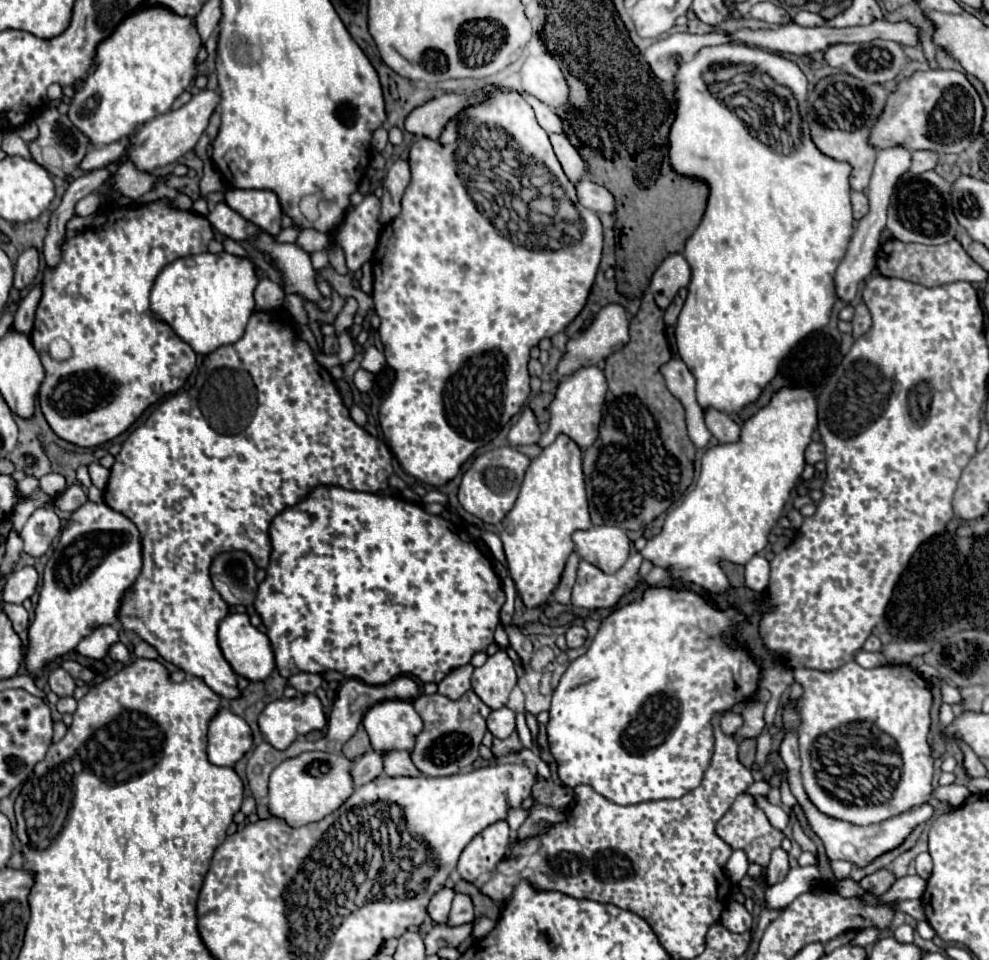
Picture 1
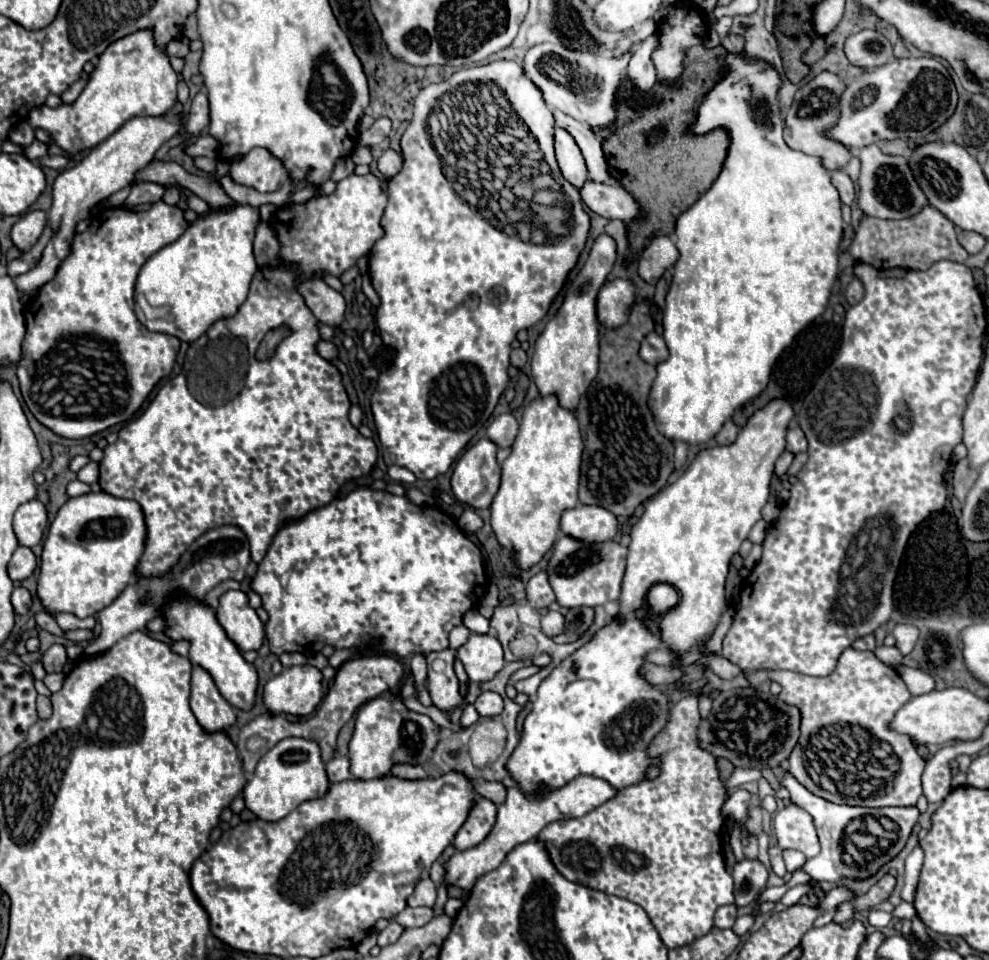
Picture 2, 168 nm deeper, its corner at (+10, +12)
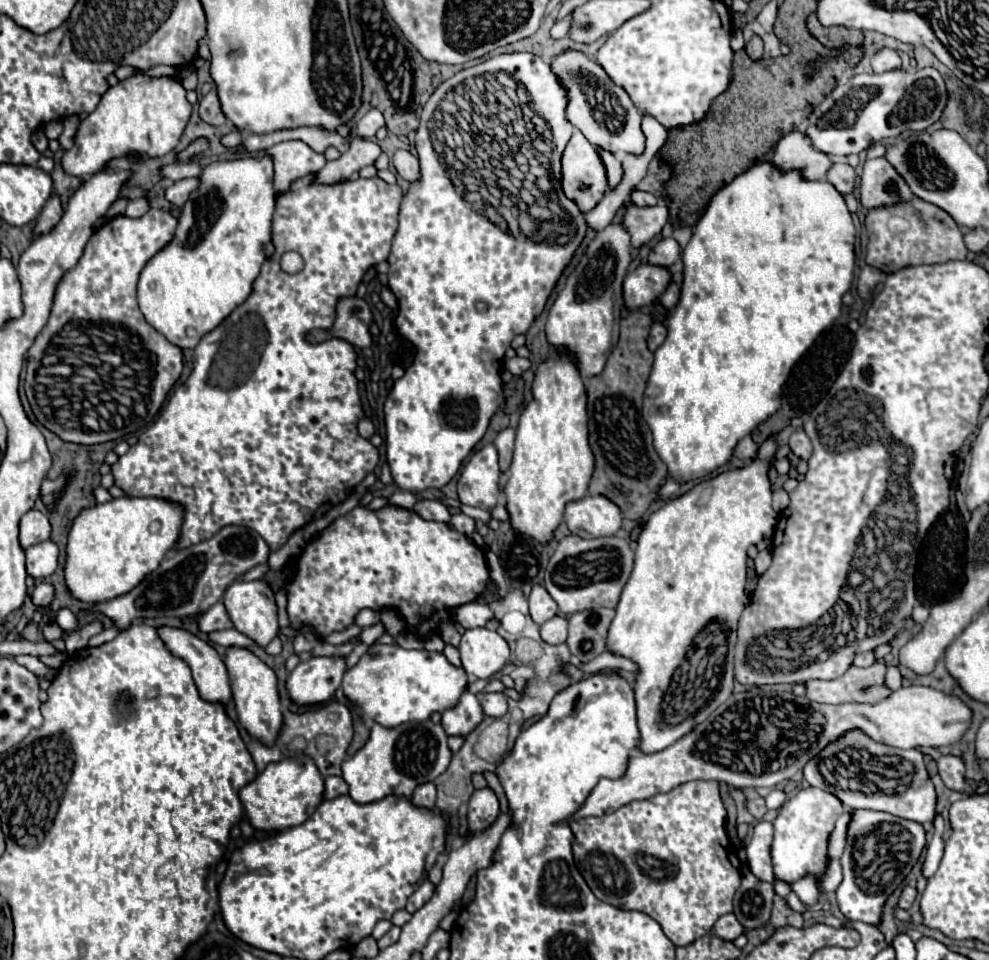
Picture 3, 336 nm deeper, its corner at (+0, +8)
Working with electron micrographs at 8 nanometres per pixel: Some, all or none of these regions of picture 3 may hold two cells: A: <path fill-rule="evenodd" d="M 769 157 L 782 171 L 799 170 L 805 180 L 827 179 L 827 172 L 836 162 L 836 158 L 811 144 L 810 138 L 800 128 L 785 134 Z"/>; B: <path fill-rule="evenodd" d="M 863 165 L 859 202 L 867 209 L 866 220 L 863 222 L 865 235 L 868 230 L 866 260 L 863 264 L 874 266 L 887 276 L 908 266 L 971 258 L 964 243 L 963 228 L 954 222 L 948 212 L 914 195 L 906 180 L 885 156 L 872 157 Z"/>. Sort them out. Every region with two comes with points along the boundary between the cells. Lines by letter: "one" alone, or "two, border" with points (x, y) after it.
A: one
B: two, border (917, 197), (909, 201), (875, 207), (867, 211)

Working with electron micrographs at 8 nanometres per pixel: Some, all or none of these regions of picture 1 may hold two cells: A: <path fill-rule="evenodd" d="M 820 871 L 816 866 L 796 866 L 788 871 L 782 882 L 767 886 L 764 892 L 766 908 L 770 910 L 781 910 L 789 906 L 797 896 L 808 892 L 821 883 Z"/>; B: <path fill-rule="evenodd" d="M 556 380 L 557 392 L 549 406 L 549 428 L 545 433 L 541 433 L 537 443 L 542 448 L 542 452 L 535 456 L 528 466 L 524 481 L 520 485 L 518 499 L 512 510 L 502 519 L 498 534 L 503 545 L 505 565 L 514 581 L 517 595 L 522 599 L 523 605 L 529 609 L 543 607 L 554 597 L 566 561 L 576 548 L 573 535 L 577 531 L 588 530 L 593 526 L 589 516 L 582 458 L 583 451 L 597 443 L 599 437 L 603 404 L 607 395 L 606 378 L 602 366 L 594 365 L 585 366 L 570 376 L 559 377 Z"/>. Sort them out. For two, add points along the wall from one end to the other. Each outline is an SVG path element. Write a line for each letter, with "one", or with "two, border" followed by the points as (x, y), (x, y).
A: one
B: two, border (542, 449), (561, 434), (565, 434), (583, 450)

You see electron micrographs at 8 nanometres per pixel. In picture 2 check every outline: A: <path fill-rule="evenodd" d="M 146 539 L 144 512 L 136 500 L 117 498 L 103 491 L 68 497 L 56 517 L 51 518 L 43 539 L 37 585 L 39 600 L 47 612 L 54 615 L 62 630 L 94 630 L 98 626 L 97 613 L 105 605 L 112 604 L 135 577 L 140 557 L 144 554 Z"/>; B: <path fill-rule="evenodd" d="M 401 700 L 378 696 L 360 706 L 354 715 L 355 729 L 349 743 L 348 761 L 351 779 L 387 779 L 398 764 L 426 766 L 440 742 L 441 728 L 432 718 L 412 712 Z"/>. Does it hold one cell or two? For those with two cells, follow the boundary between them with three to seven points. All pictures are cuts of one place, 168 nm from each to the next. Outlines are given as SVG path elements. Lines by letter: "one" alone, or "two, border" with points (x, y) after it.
A: two, border (54, 615), (60, 611), (67, 611), (79, 617), (86, 615), (95, 616)
B: one

